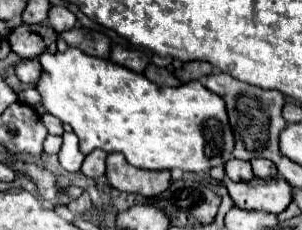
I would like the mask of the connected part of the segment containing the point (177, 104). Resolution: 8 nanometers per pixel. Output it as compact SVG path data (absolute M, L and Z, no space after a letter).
M67 48L63 54L41 54L39 62L43 66L41 82L37 90L43 96L43 106L47 112L55 114L61 122L69 124L79 138L79 150L89 154L95 148L105 152L121 152L129 164L147 170L171 170L179 168L183 172L205 172L213 166L223 166L233 158L235 138L229 126L225 100L207 90L199 80L191 80L177 88L163 88L147 80L125 66L117 66L109 60L87 56L77 48Z

